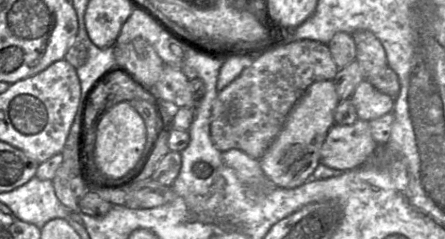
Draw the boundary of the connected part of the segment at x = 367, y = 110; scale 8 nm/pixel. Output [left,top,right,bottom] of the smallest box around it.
[350,79,395,121]

